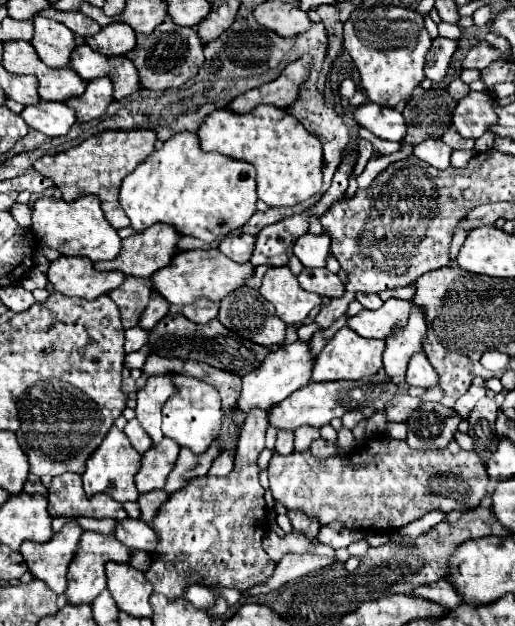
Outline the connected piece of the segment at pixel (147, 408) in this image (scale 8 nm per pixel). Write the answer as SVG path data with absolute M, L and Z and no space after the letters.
M172 373L152 375L146 379L146 385L136 395L136 419L144 427L144 431L152 437L154 443L160 443L164 439L160 431L160 417L162 417L162 405L174 395L178 389L172 383Z

